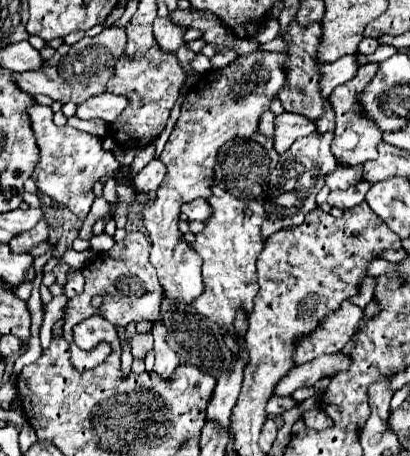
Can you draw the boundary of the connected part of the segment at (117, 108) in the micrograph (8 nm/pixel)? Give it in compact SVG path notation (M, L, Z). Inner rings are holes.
M102 93L80 103L76 107L76 117L78 119L102 119L108 123L108 121L114 121L118 113L122 113L124 105L126 105L126 97Z

